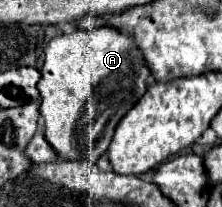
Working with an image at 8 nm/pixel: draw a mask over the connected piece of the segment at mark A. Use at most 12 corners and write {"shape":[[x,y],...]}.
{"shape":[[76,27],[46,45],[40,113],[90,163],[152,79],[134,35]]}

